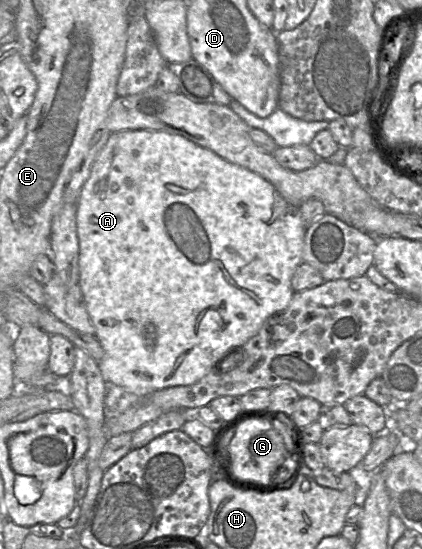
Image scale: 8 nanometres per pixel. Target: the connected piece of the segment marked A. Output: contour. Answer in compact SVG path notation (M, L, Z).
M150 130L111 133L81 188L76 227L79 241L79 286L90 320L96 329L95 336L104 349L103 359L98 362L99 369L108 385L120 386L140 397L164 388L196 383L210 371L217 369L218 363L231 351L242 347L256 335L269 317L283 311L294 295L291 280L296 268L303 262L306 234L299 206L286 201L261 176L224 160L183 136Z

